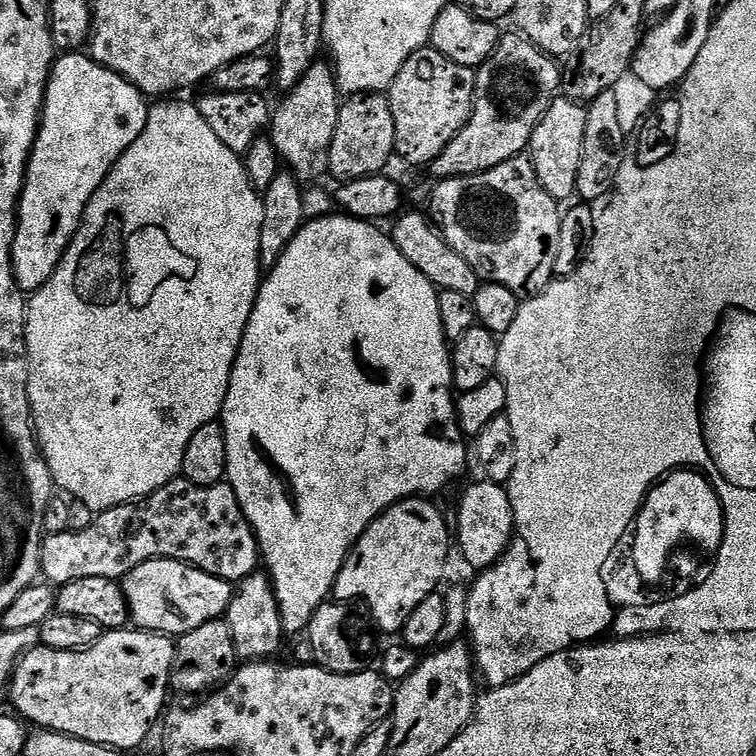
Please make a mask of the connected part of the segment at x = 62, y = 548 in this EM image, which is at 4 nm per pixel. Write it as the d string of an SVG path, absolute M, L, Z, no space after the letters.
M177 478L138 501L99 513L90 526L86 526L86 530L45 535L40 545L40 570L43 579L53 586L63 586L82 578L123 581L135 568L151 560L180 560L211 576L239 582L257 571L261 563L260 544L228 483L198 486L189 480Z

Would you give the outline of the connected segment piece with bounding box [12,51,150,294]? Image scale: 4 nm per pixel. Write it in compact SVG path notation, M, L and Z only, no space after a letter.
M83 51L70 52L61 55L52 65L52 72L48 76L48 89L44 95L44 111L40 113L40 129L36 132L36 141L32 147L32 153L28 159L28 173L24 175L24 189L20 191L20 209L16 211L16 237L14 238L14 250L12 251L12 265L18 286L26 294L36 292L52 277L58 262L64 257L64 251L67 250L69 242L74 238L74 234L80 229L80 220L84 216L86 206L90 202L92 195L102 186L102 182L110 174L110 170L118 162L118 158L142 134L146 126L148 117L149 101L143 92L137 90L126 78L119 76L117 72L111 72L103 64L97 64L91 55Z

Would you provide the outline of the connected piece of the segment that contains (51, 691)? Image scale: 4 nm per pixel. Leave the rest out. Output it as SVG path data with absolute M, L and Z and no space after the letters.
M108 630L97 644L85 648L83 652L55 652L43 646L31 648L25 656L21 656L16 671L12 673L10 701L17 708L15 711L29 725L36 724L32 726L40 730L61 732L64 736L104 744L117 750L138 747L151 734L152 727L155 724L157 727L169 703L176 646L173 637L159 632L141 631L136 635L140 636L131 636L128 630Z

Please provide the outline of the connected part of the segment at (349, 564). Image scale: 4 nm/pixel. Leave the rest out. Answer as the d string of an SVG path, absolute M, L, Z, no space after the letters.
M413 498L390 506L360 535L336 579L335 599L365 600L372 611L371 619L381 633L403 633L406 618L414 614L418 602L437 591L436 583L444 576L450 529L445 513L432 503L428 498Z

